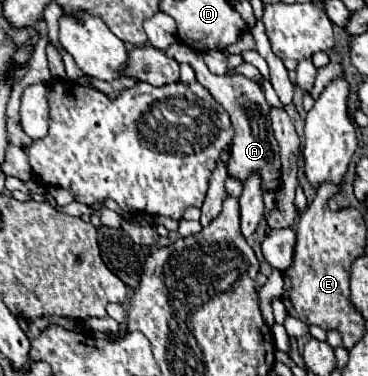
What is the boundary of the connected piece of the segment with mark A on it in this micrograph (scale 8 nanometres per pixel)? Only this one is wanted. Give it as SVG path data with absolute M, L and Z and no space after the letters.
M174 41L166 51L168 59L174 59L178 63L188 63L194 73L196 73L196 81L202 83L212 97L228 111L230 121L234 125L234 143L232 143L232 157L228 163L228 177L244 183L248 177L252 177L252 173L258 173L262 179L262 189L264 193L278 193L280 191L280 147L274 139L272 133L272 121L270 121L270 105L264 99L264 91L256 85L256 81L244 77L244 75L214 75L210 73L210 69L204 63L202 53L188 49L188 45Z

